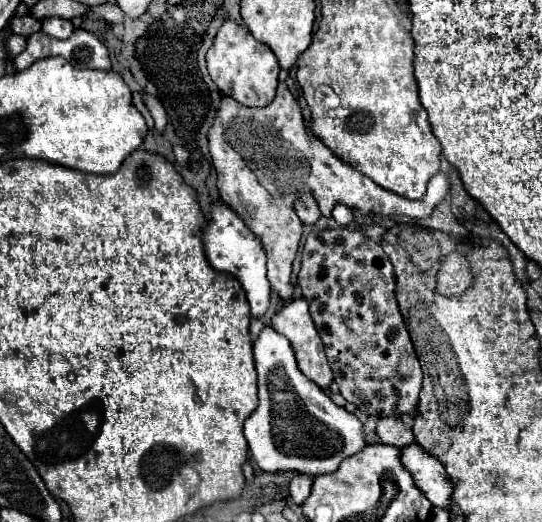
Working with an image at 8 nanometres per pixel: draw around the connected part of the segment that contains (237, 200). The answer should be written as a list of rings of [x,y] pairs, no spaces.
[[[279,82],[275,100],[265,108],[247,108],[239,102],[235,102],[229,96],[223,96],[221,108],[217,112],[215,124],[209,130],[209,152],[213,158],[213,166],[217,170],[217,188],[223,198],[223,202],[239,214],[249,230],[257,236],[259,242],[263,242],[263,250],[267,256],[267,278],[274,292],[284,300],[292,299],[295,286],[291,284],[291,266],[297,256],[299,240],[301,240],[301,220],[295,214],[295,202],[303,194],[313,194],[317,200],[321,214],[331,216],[331,210],[337,202],[347,204],[349,208],[357,208],[363,214],[401,214],[411,218],[427,218],[433,208],[445,198],[449,192],[449,180],[443,172],[435,174],[429,184],[427,192],[421,200],[405,200],[399,194],[393,194],[381,186],[377,186],[371,178],[361,174],[359,170],[353,170],[353,166],[345,164],[341,158],[337,158],[329,148],[325,148],[319,140],[315,140],[309,130],[305,128],[301,108],[293,94],[287,90],[285,82]]]

